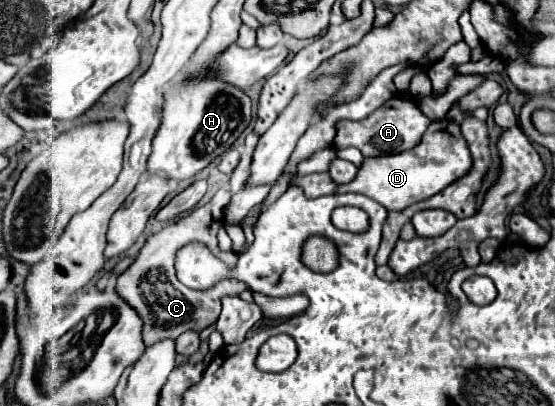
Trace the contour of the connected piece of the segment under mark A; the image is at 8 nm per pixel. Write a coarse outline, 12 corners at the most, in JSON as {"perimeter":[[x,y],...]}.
{"perimeter":[[406,93],[362,121],[338,121],[334,147],[402,153],[432,121]]}

